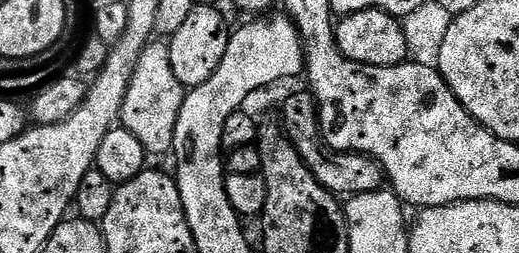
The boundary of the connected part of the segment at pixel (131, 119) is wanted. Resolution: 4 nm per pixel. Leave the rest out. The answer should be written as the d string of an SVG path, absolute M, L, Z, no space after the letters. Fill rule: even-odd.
M152 41L148 43L137 61L135 72L131 75L131 80L127 86L121 112L122 126L126 127L129 133L133 133L133 137L137 137L137 141L141 141L143 150L152 156L163 155L167 150L170 152L175 145L175 130L177 129L184 94L185 89L181 85L181 81L177 81L177 77L173 73L170 46L166 42ZM139 105L155 105L155 107L159 107L157 113L163 119L165 129L163 131L159 131L159 129L157 131L153 131L153 129L151 131L137 131Z

